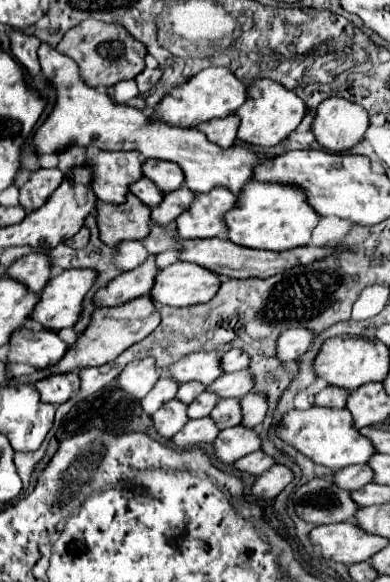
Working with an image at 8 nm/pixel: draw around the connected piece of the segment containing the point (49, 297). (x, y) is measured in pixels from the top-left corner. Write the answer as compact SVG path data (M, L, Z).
M66 269L52 277L46 289L40 293L40 301L32 313L32 319L46 329L74 327L80 319L82 301L96 281L94 269Z

